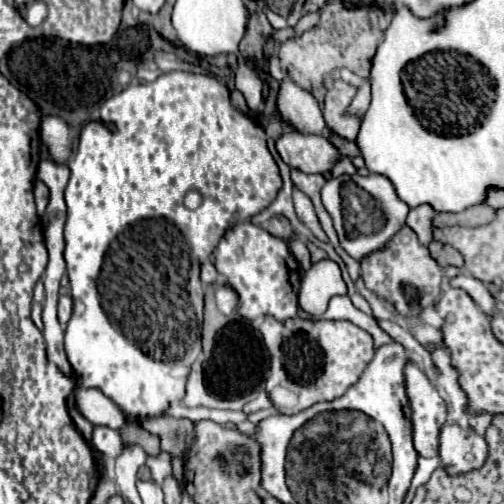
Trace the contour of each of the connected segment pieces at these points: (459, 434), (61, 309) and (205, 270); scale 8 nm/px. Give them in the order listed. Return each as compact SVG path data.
M444 424L440 430L440 460L448 474L464 474L480 468L488 458L484 436L464 430L458 424Z
M64 294L60 296L60 302L58 302L58 320L62 326L66 326L70 314L72 314L72 298L70 294Z
M206 260L206 262L202 264L202 274L200 274L200 278L202 278L202 284L206 284L206 286L218 280L218 272L216 272L216 268L214 268L214 264L212 264L210 260Z

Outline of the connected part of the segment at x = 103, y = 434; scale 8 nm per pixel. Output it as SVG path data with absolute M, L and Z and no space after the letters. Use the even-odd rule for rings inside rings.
M96 426L94 428L94 436L92 436L92 444L104 454L104 458L108 460L116 460L124 448L124 442L120 438L118 430L106 428L106 426Z

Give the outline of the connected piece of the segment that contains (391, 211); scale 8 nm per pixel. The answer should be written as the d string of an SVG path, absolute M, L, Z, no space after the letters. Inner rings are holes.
M344 174L338 178L330 178L322 188L322 204L334 222L340 246L354 260L362 260L372 252L384 250L392 236L406 224L406 216L410 210L408 204L398 198L392 182L382 174Z

